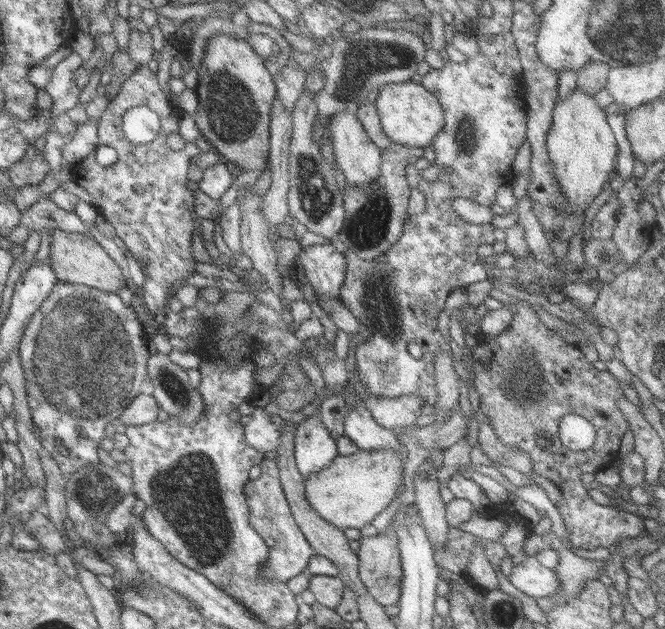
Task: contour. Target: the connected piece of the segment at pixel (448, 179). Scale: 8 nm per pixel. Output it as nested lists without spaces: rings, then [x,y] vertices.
[[[507,34],[476,36],[477,50],[480,54],[467,57],[463,62],[446,61],[439,70],[429,69],[421,77],[419,84],[435,96],[443,112],[443,129],[435,134],[431,146],[435,153],[432,164],[441,168],[447,166],[449,172],[442,170],[432,182],[421,181],[414,184],[425,198],[423,212],[406,214],[403,230],[397,240],[377,258],[361,260],[347,250],[343,282],[339,287],[338,300],[365,327],[368,336],[362,344],[355,346],[354,367],[359,384],[369,396],[391,398],[399,395],[419,395],[425,405],[433,405],[437,400],[434,383],[433,355],[437,351],[451,354],[449,344],[435,328],[436,318],[447,295],[454,289],[467,287],[470,283],[486,280],[485,269],[479,264],[475,250],[481,244],[494,243],[491,234],[483,234],[481,225],[463,222],[450,206],[453,198],[466,198],[481,206],[489,206],[495,201],[495,190],[513,177],[510,164],[517,150],[524,144],[525,124],[524,87],[519,80],[520,65],[514,41]]]

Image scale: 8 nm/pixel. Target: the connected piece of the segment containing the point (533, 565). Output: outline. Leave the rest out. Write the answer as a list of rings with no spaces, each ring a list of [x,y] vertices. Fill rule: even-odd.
[[[535,554],[521,561],[517,566],[505,567],[509,582],[531,598],[549,597],[557,587],[557,577],[553,569],[539,564]]]

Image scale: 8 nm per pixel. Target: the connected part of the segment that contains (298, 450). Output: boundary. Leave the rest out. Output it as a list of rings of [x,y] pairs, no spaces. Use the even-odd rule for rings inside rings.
[[[315,413],[295,426],[294,464],[302,479],[306,480],[311,474],[328,466],[338,454],[335,440],[329,437],[327,429]]]

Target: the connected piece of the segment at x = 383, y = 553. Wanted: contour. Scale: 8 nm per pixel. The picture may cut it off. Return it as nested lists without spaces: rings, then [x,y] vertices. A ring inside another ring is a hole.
[[[392,525],[387,526],[385,534],[376,534],[372,538],[365,538],[359,540],[359,550],[357,550],[357,572],[359,578],[367,590],[372,600],[381,607],[394,606],[397,603],[399,590],[399,583],[401,583],[401,564],[399,564],[398,551],[396,548],[397,542]]]

